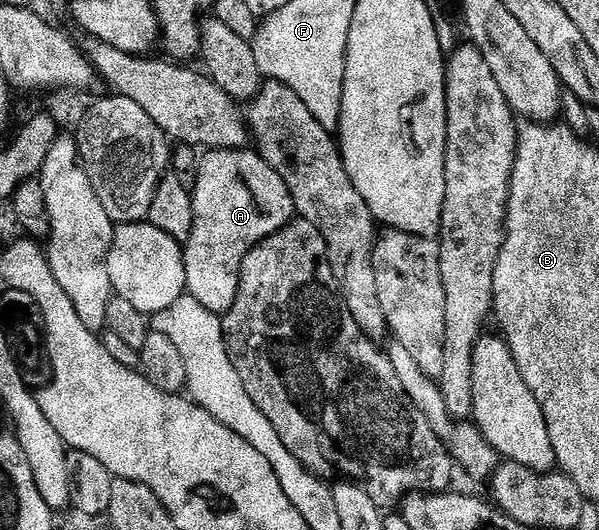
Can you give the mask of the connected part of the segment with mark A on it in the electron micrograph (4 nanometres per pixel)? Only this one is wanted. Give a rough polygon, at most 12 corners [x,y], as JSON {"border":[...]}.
{"border":[[254,149],[207,150],[186,293],[224,315],[245,256],[296,217]]}

